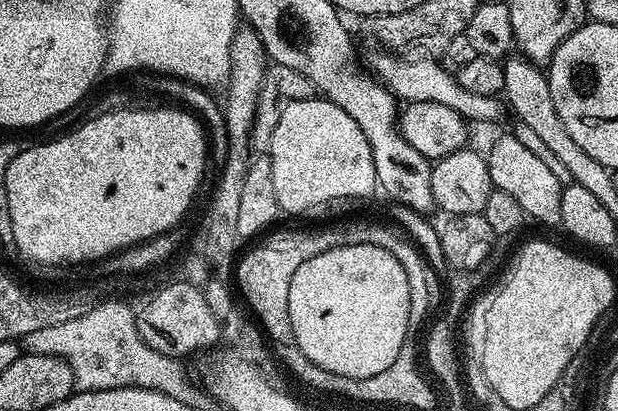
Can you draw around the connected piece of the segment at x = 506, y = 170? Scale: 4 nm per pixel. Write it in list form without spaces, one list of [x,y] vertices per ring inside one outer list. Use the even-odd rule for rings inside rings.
[[[506,131],[503,137],[498,137],[490,145],[490,153],[485,154],[490,172],[491,186],[516,199],[520,207],[524,207],[527,218],[531,222],[539,221],[542,225],[561,226],[560,199],[563,185],[558,182],[556,175],[537,155],[532,155],[524,143],[514,138],[513,132]]]

